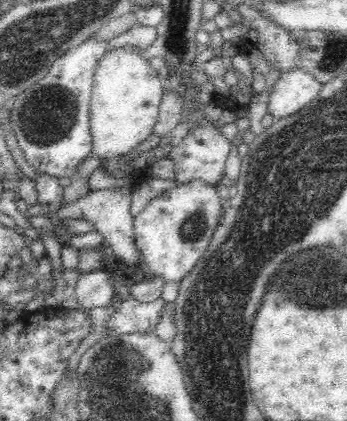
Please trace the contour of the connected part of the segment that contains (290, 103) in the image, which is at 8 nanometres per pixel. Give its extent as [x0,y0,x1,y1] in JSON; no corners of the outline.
[268,67,322,120]

